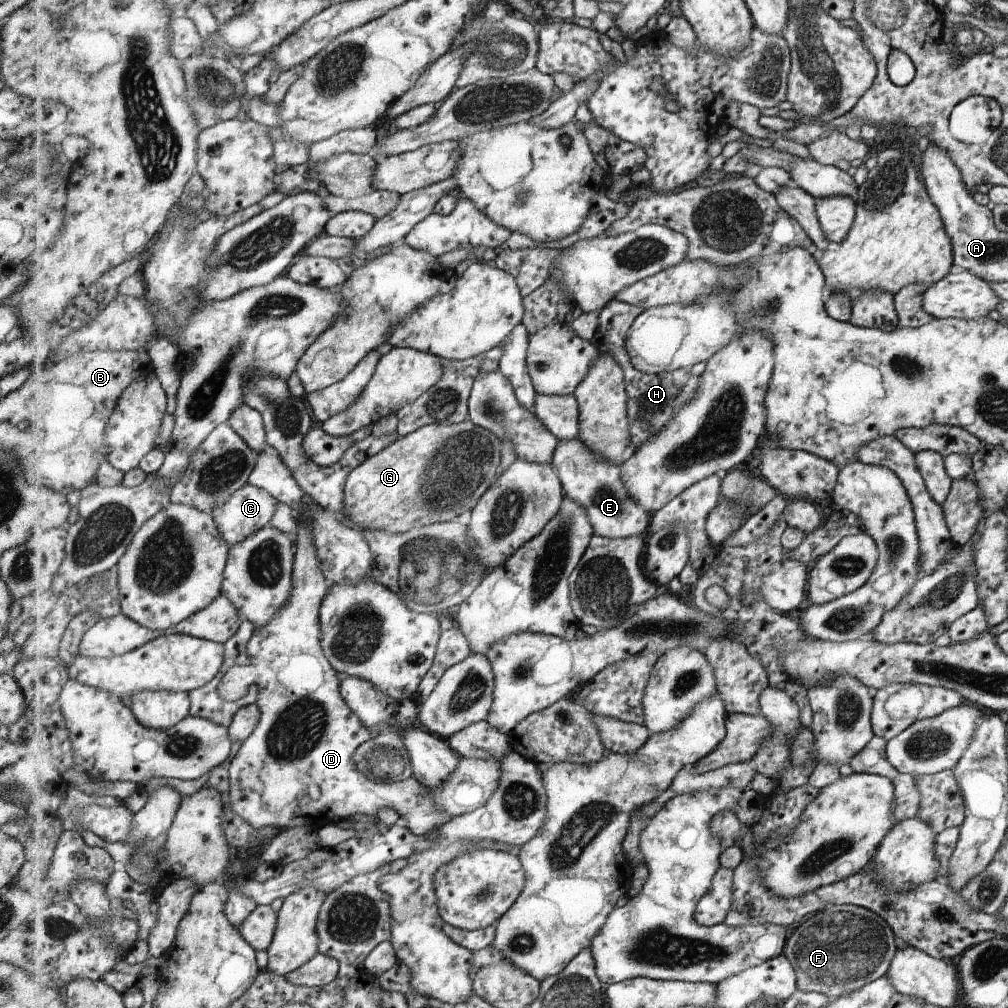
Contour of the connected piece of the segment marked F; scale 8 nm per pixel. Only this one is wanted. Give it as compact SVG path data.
M829 905L803 920L788 938L784 955L793 964L798 988L837 999L861 990L889 969L897 949L895 934L876 912L857 905Z

